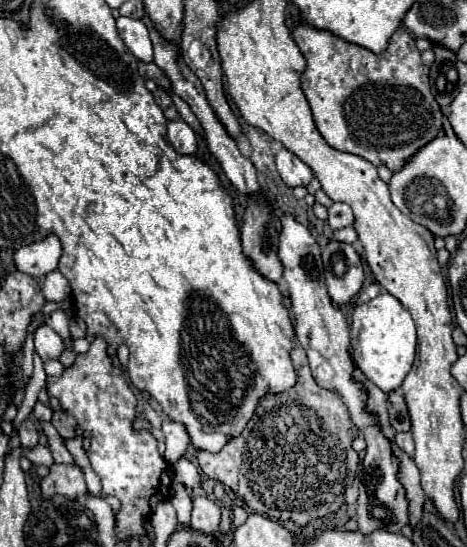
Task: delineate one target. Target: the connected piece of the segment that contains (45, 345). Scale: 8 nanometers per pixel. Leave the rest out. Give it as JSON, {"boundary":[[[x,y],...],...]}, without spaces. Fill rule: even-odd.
{"boundary":[[[39,325],[35,331],[35,351],[41,355],[43,361],[47,359],[59,359],[59,355],[63,353],[65,345],[61,341],[61,337],[49,327],[49,325]]]}

